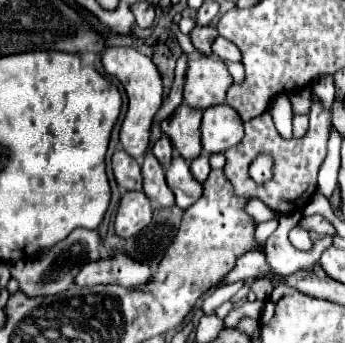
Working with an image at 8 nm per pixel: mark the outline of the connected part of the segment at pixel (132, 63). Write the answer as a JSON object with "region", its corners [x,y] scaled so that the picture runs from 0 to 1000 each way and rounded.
{"region":[[[322,134],[299,152],[293,163],[293,181],[299,181],[299,198],[316,222],[333,222],[339,233],[351,233],[362,268],[368,268],[368,286],[374,286],[374,315],[368,315],[368,338],[351,362],[351,385],[345,385],[345,402],[351,402],[351,420],[362,431],[362,443],[374,443],[386,461],[403,461],[420,449],[426,437],[426,420],[432,420],[432,385],[438,385],[438,344],[449,338],[449,327],[461,321],[467,309],[467,292],[472,292],[472,251],[467,251],[467,222],[449,198],[449,187],[438,181],[438,169],[414,163],[409,152],[397,152],[391,140],[362,140],[362,134]]]}

